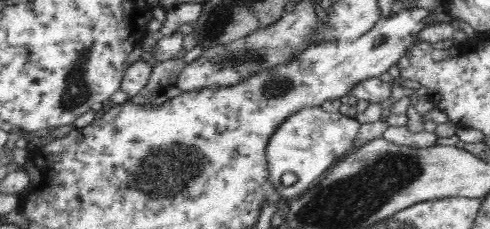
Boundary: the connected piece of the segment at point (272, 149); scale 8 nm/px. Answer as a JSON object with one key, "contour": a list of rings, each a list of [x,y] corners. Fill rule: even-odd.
{"contour":[[[306,107],[290,115],[282,126],[272,134],[266,147],[268,180],[278,190],[280,199],[290,201],[299,198],[308,187],[316,184],[329,171],[332,164],[355,147],[361,129],[360,121],[344,116],[340,112],[328,112],[318,107]],[[284,173],[295,173],[295,184],[285,187],[282,184]]]}

